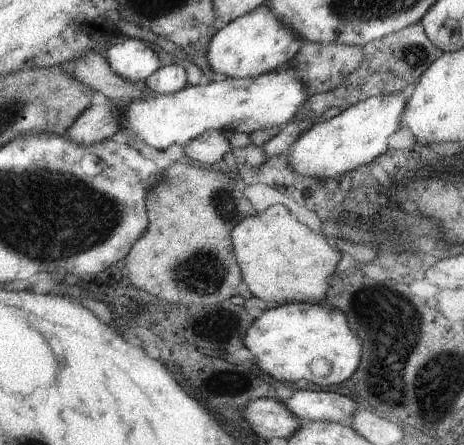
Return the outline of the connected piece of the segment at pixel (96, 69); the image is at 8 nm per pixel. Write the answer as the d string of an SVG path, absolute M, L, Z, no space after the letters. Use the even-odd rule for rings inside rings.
M93 49L86 50L73 64L70 74L97 96L130 102L150 94L143 82L128 82L122 80L120 75L116 76L106 59Z

